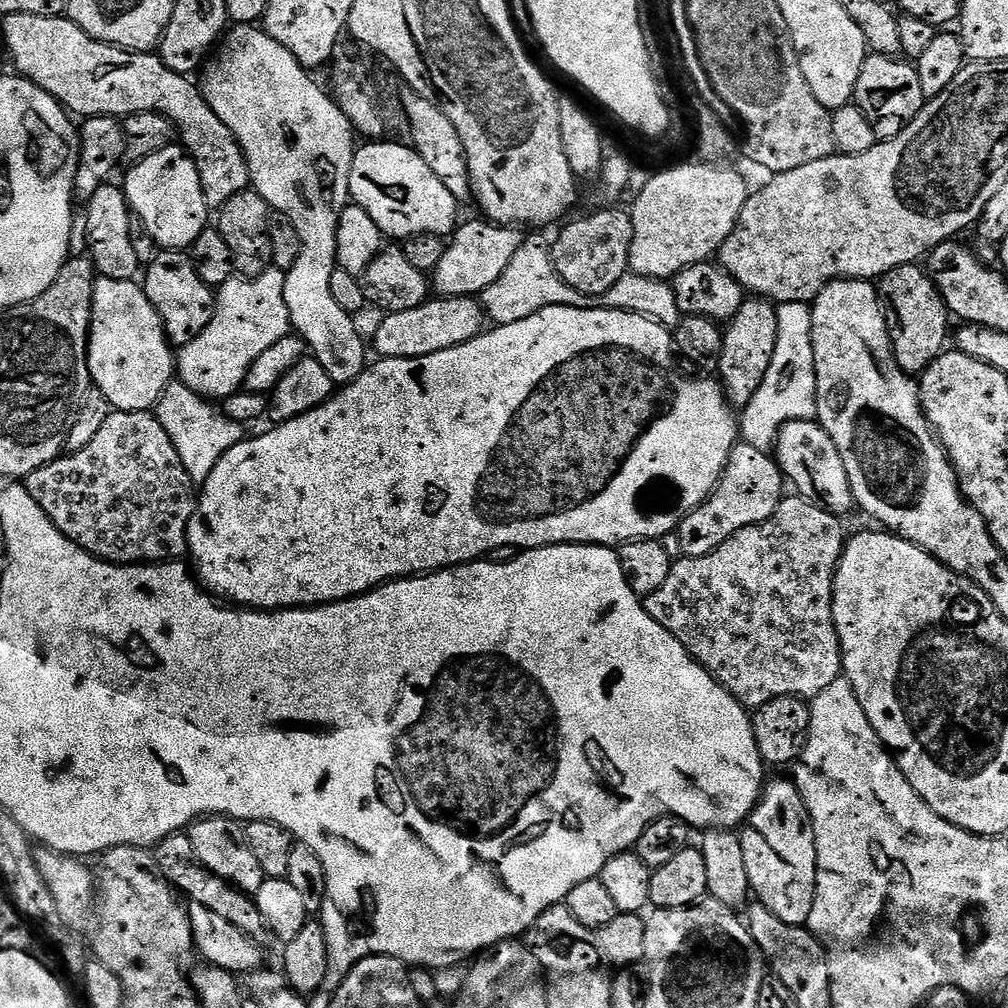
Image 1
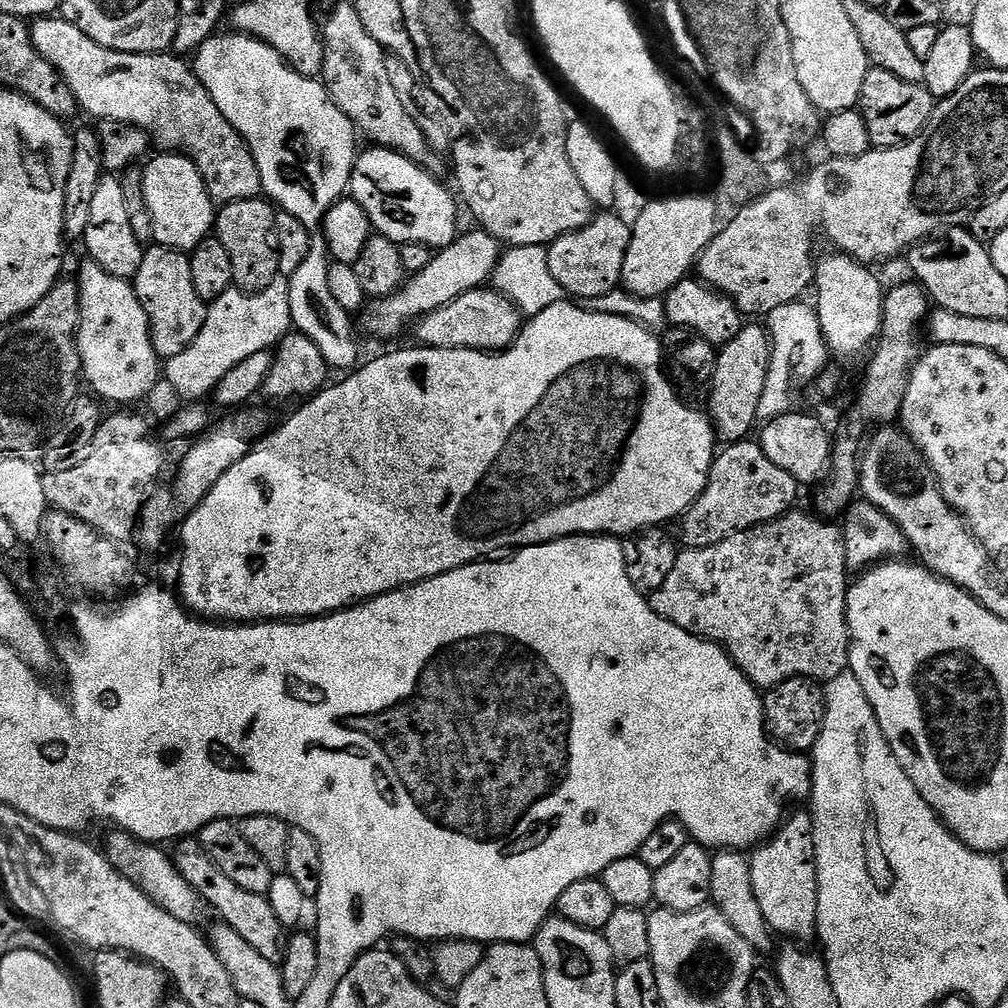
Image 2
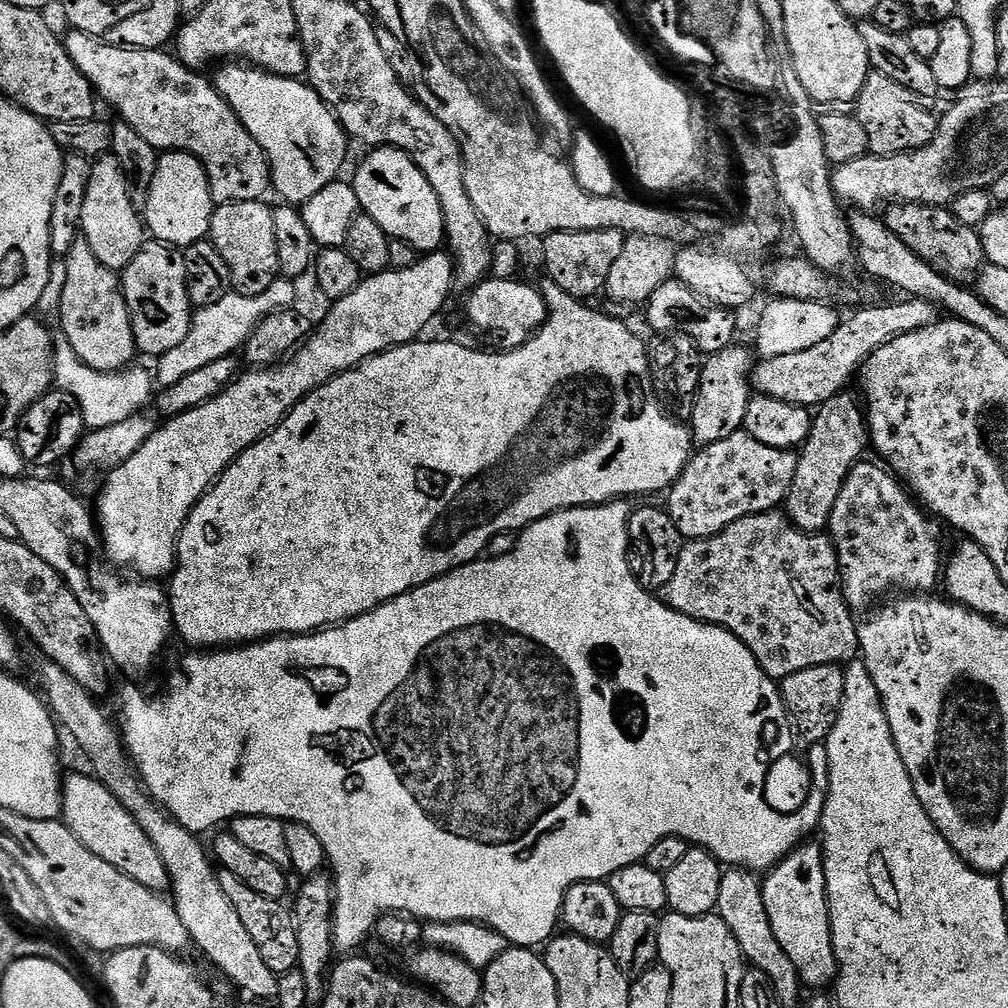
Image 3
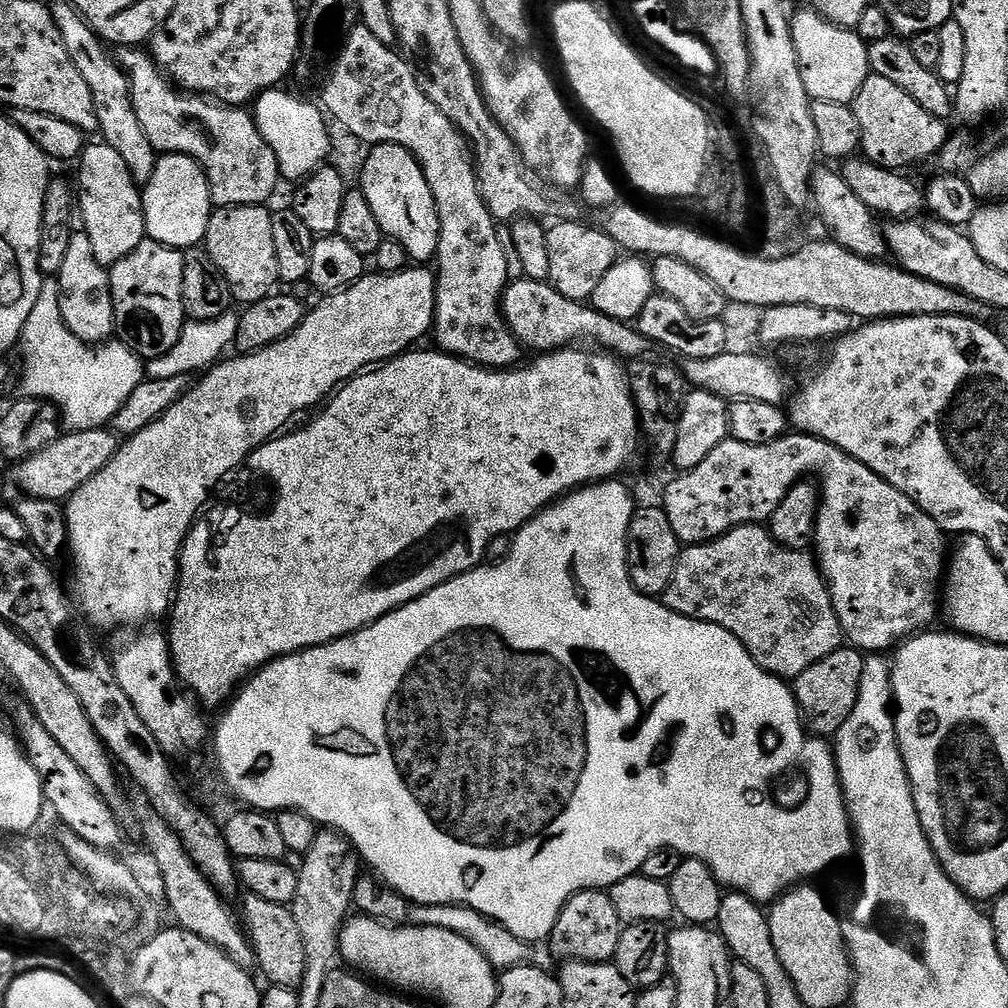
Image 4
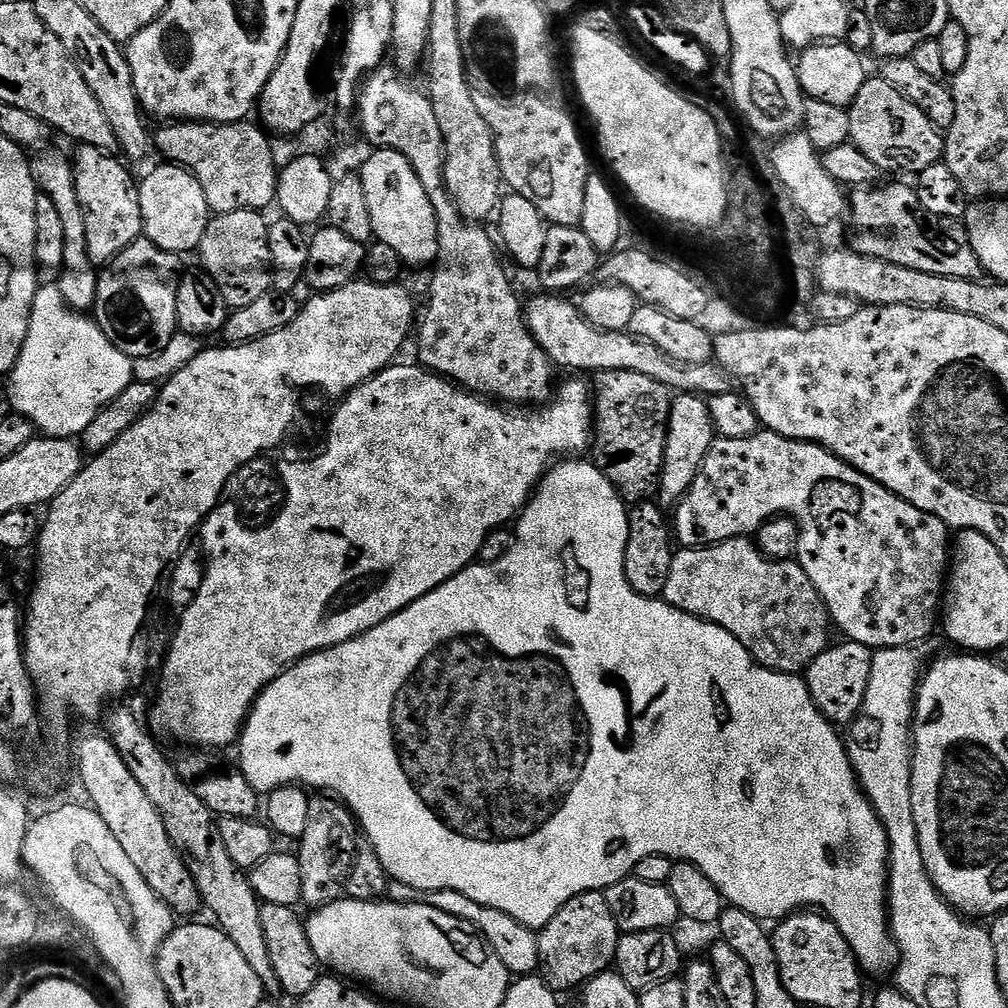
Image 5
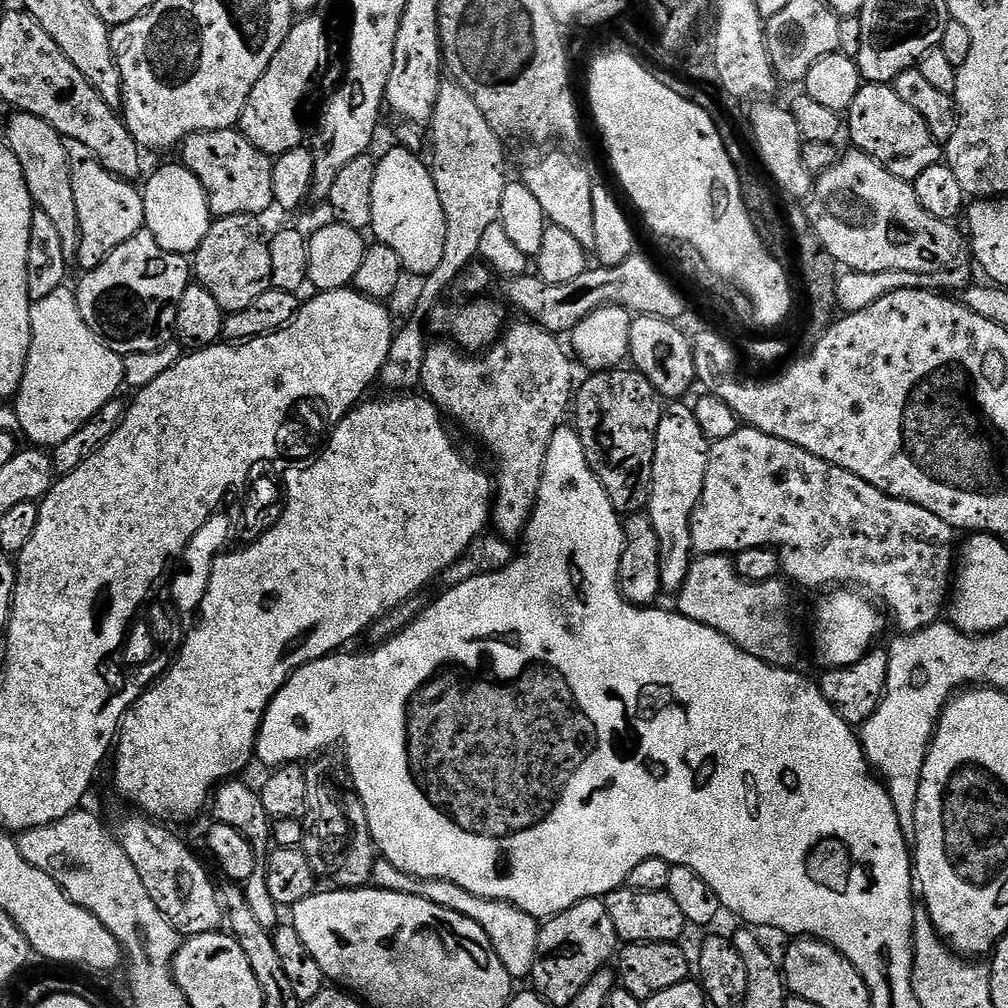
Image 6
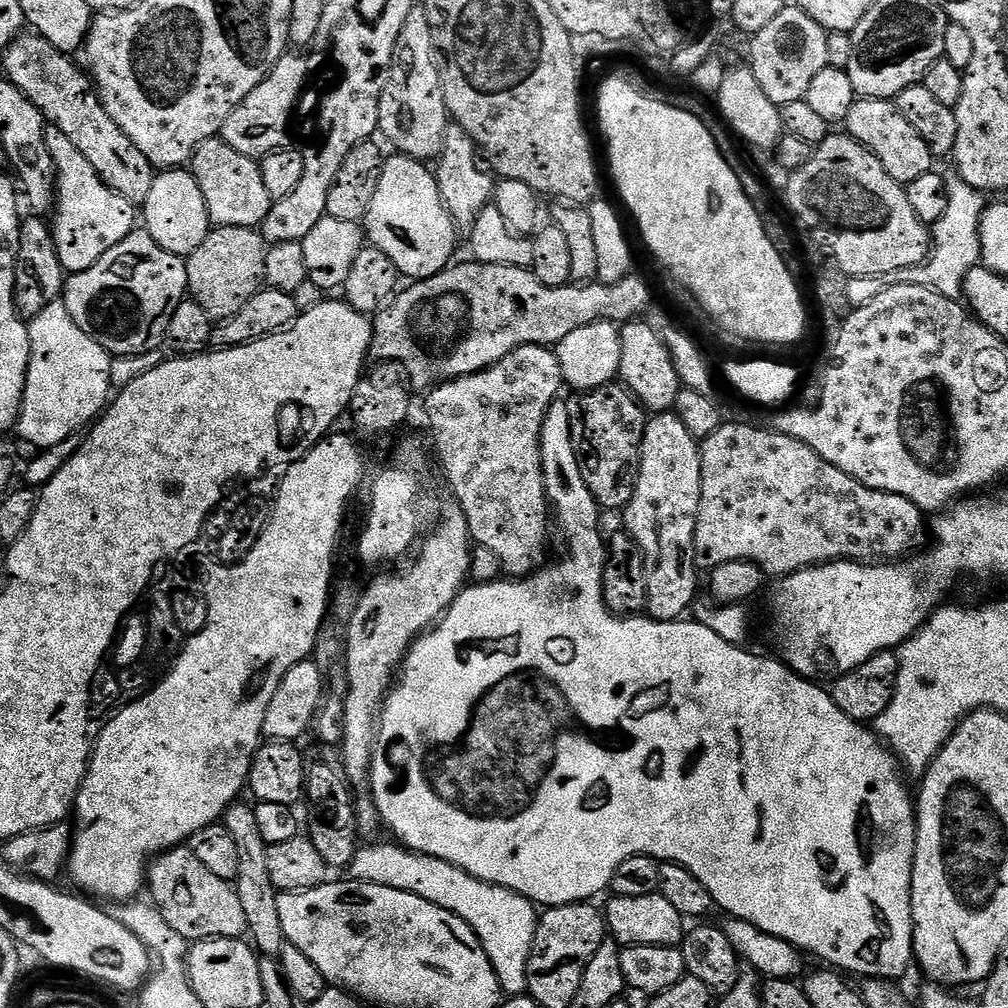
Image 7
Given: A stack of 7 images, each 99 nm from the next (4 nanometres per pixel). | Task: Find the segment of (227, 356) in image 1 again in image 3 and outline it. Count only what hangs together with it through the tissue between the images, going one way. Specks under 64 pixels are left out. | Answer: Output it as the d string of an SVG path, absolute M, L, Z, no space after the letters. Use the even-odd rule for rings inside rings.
M281 278L272 283L266 294L258 296L241 296L230 294L222 298L215 306L195 309L192 325L182 342L170 354L159 357L157 368L154 368L154 380L160 388L169 388L176 382L182 382L188 374L210 366L210 362L218 362L222 358L239 353L256 327L267 319L272 312L288 310L296 300L296 287L293 281Z

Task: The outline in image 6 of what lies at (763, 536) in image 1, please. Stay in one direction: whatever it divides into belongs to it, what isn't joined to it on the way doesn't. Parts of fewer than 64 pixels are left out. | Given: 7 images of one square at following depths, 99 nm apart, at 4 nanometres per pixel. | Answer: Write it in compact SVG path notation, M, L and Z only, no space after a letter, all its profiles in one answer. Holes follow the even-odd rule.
M727 555L693 559L686 582L675 593L675 611L702 626L710 626L734 646L775 668L792 668L800 648L792 625L792 596L783 579L750 584L736 575L735 563Z

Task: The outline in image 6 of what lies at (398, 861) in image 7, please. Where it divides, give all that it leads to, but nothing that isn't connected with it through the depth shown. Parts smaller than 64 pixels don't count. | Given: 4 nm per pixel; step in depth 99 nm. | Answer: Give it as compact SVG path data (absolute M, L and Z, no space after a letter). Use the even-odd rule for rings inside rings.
M448 878L440 879L442 880L434 881L432 889L430 889L432 900L447 908L453 908L456 912L462 913L463 916L477 920L486 930L488 937L492 939L494 950L498 954L498 958L502 958L508 973L514 978L531 977L536 957L539 921L509 901L485 898L474 891L461 887L460 884Z

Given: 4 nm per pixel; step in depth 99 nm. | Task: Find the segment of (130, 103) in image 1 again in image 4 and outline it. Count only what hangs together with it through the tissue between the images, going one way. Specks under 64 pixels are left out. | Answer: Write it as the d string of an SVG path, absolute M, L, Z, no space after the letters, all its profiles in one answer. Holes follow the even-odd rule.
M124 50L121 52L124 53L119 53L118 63L126 70L128 79L132 81L134 114L138 114L138 122L142 122L142 130L146 130L146 138L150 138L157 153L177 152L198 161L208 179L213 205L221 208L250 206L251 204L267 205L269 203L267 200L276 192L276 183L281 183L282 177L274 152L270 150L270 146L258 130L255 115L244 106L213 102L199 94L177 90L165 79L156 61L147 51Z

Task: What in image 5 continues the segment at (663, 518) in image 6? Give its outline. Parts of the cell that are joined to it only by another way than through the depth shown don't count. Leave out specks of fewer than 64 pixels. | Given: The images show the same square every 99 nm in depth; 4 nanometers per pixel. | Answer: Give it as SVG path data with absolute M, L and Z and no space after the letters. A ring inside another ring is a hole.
M680 394L673 399L664 451L664 471L660 474L658 489L658 500L661 505L675 506L687 494L715 436L716 427L712 424L705 397L699 394Z

